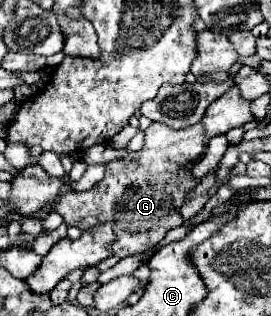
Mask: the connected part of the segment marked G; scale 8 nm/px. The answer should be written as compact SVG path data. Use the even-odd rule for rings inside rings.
M233 85L219 101L215 101L215 105L211 105L211 109L207 109L203 121L189 129L177 131L163 123L151 123L145 129L145 145L141 151L107 163L107 173L101 183L89 191L63 193L53 211L57 211L67 225L75 225L81 231L91 229L99 221L113 221L113 229L119 233L119 241L115 241L117 257L135 255L157 245L163 241L167 231L183 225L179 209L183 205L183 197L195 187L195 181L179 181L183 171L187 171L191 163L207 151L207 143L215 135L253 121L251 105L253 101L243 99L239 87Z

